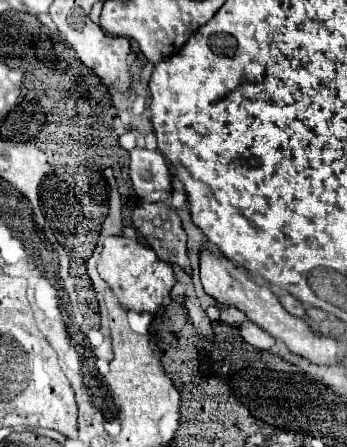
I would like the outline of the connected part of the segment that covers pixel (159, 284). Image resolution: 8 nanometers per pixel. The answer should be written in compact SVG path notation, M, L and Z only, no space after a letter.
M127 237L105 239L103 253L97 261L97 271L105 279L105 283L113 289L121 305L125 309L139 311L139 313L155 313L175 285L175 275L171 265L161 261L155 255L155 251L151 251L151 247L145 247L139 241L127 239Z

